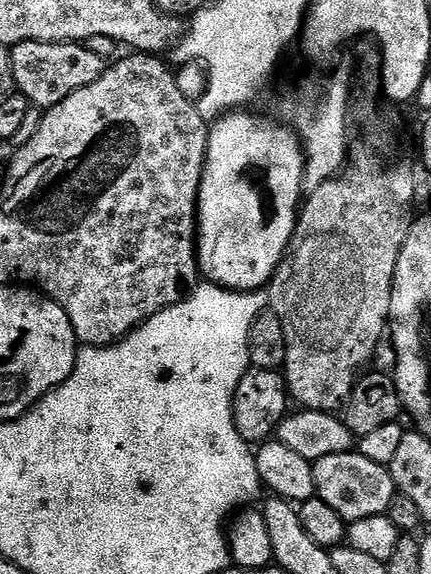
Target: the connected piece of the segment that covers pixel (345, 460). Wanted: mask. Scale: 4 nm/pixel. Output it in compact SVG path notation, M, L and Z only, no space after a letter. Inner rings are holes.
M359 451L323 455L323 459L313 462L315 471L315 491L323 503L327 503L346 523L359 519L371 519L371 515L386 515L391 507L391 499L398 494L395 479L391 479L388 465L374 463Z

